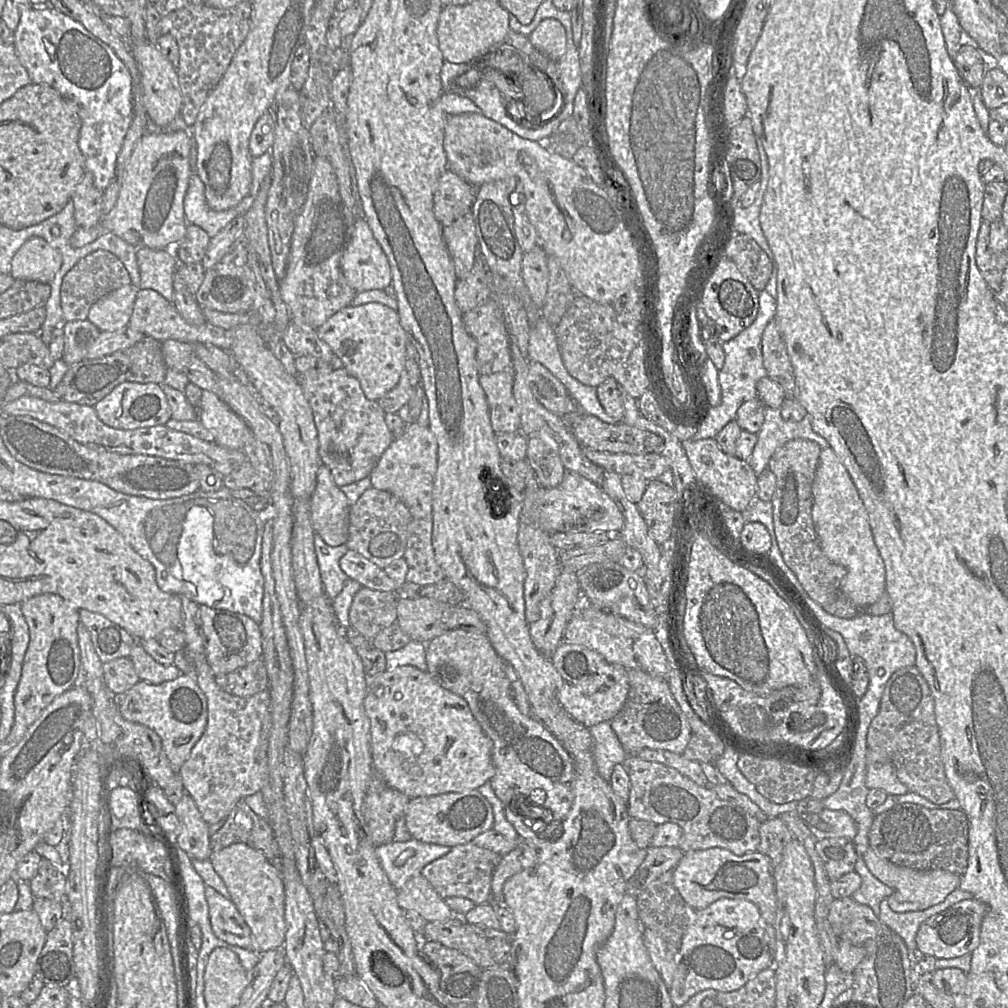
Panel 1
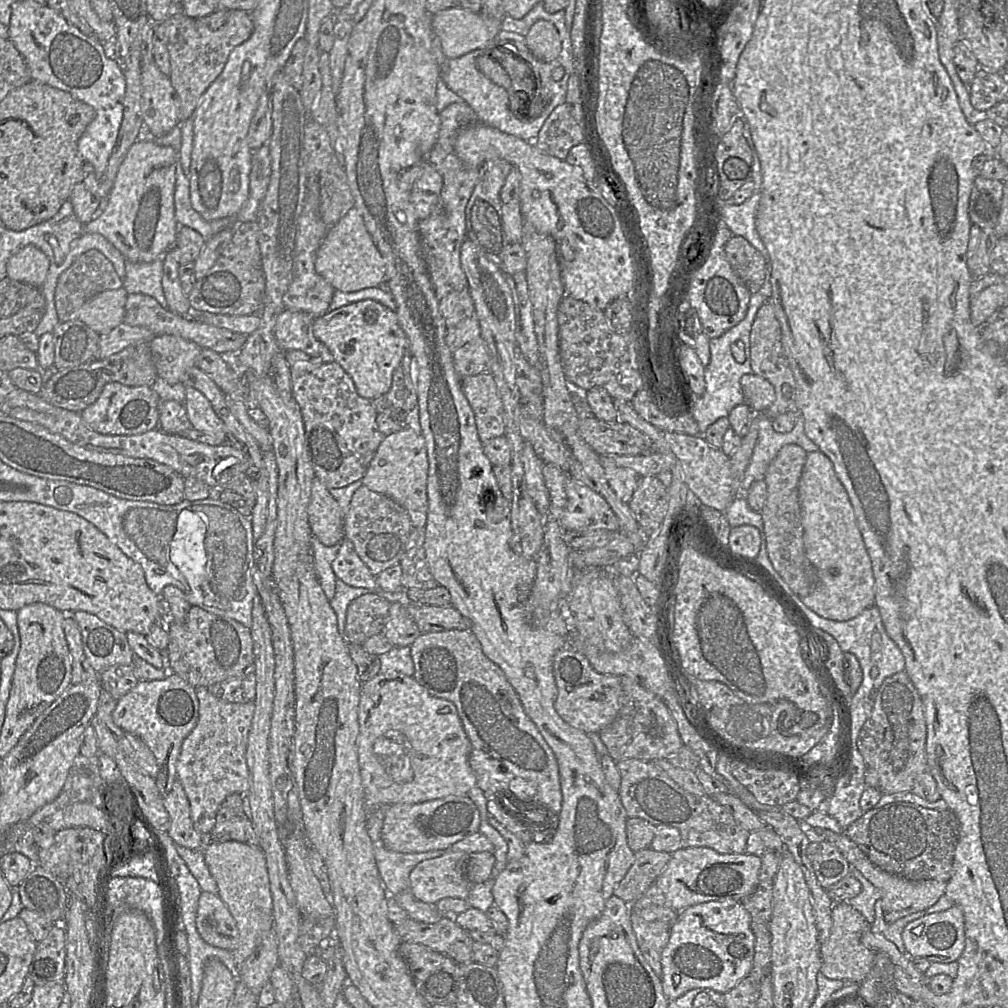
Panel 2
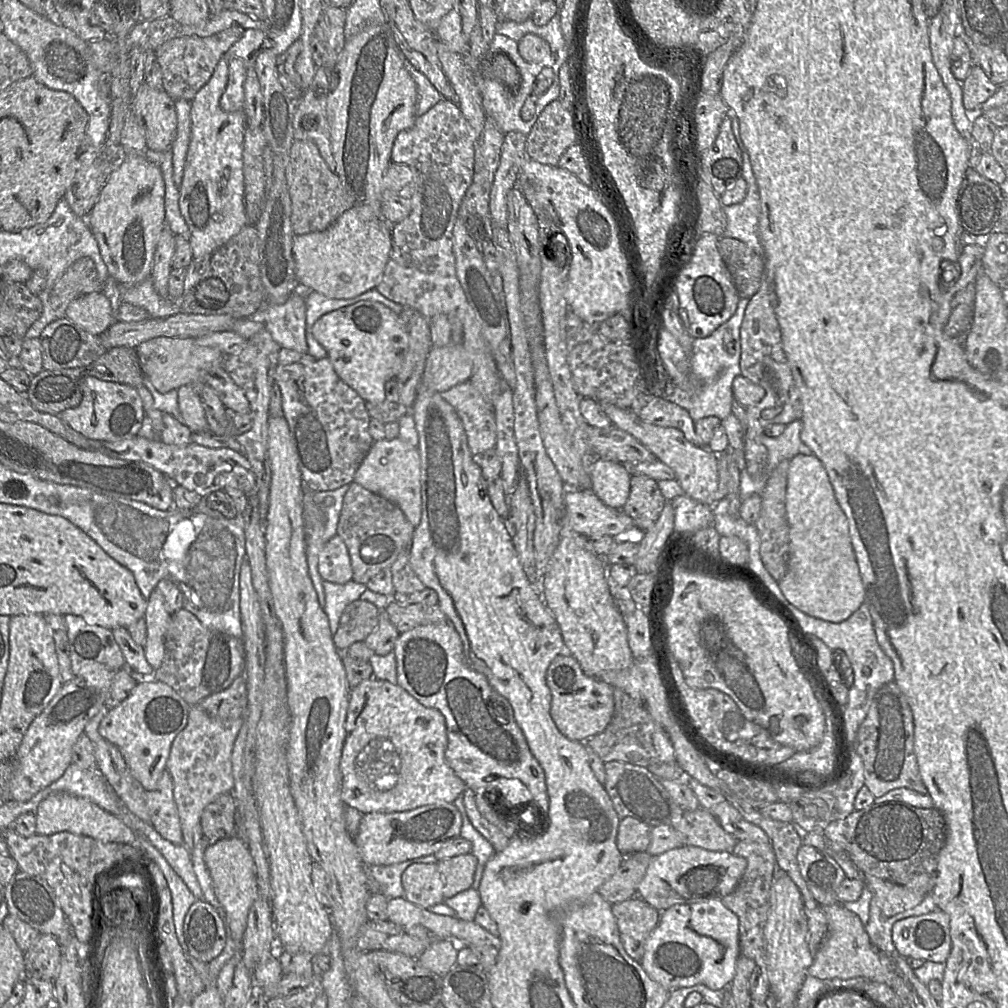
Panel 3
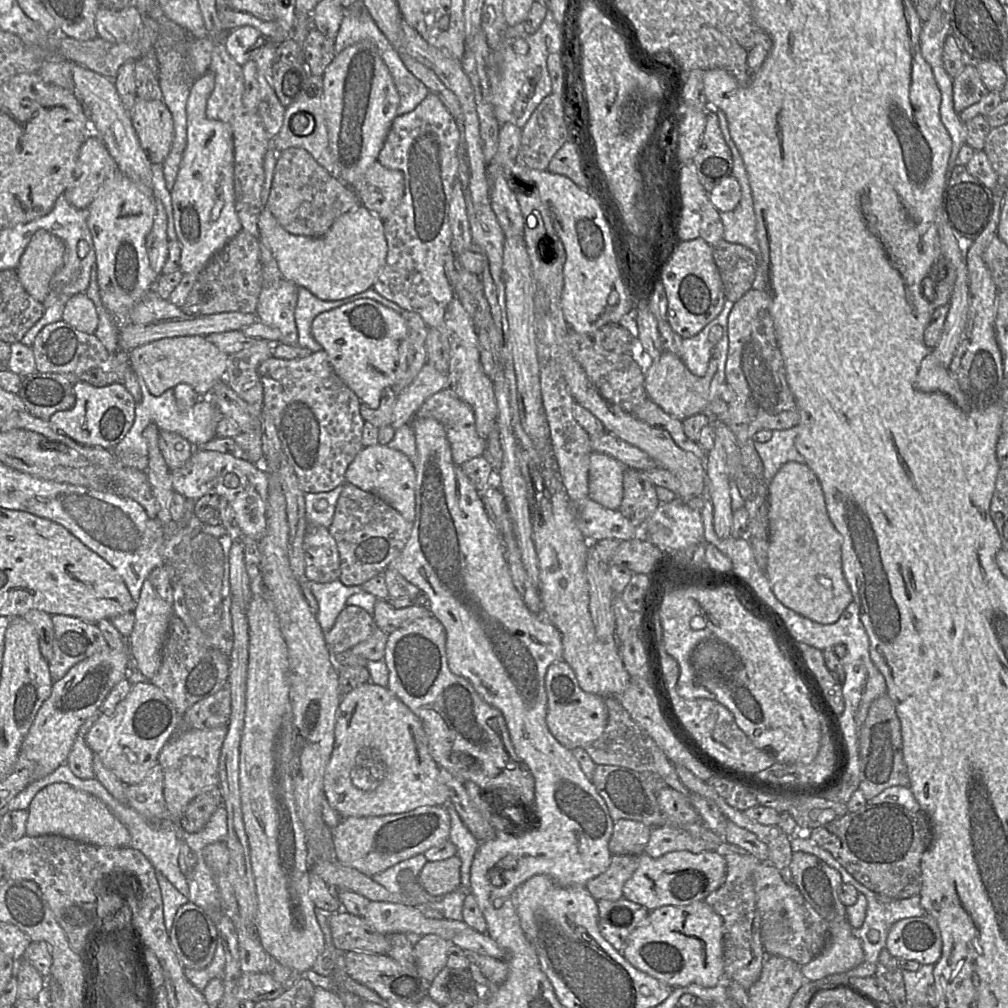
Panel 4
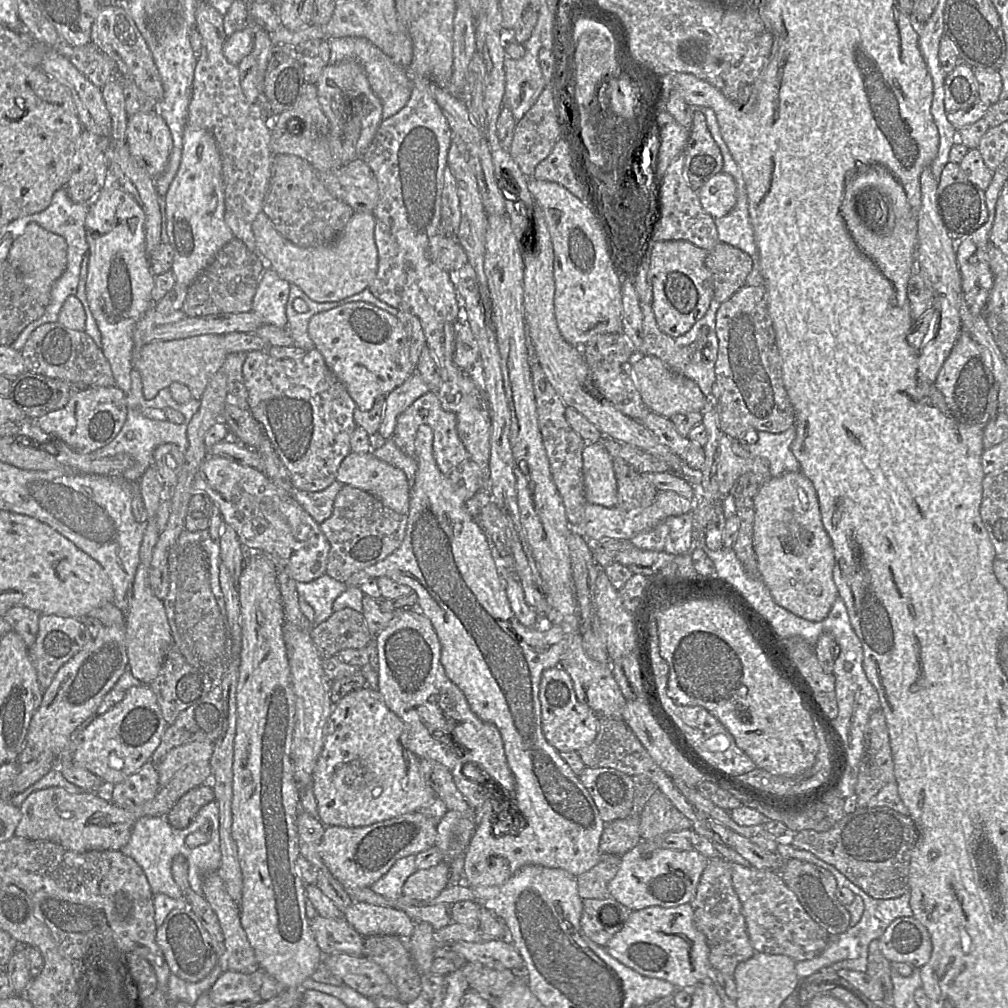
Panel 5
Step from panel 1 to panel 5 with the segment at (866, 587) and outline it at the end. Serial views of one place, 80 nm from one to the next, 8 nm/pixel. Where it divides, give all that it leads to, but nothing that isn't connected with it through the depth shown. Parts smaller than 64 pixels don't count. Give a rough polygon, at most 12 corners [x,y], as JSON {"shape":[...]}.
{"shape":[[772,477],[753,547],[773,600],[812,622],[839,595],[813,483]]}

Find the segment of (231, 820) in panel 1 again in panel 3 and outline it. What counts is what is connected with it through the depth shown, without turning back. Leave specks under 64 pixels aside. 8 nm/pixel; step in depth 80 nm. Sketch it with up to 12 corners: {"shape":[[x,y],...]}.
{"shape":[[230,793],[205,807],[200,824],[210,844],[236,836]]}

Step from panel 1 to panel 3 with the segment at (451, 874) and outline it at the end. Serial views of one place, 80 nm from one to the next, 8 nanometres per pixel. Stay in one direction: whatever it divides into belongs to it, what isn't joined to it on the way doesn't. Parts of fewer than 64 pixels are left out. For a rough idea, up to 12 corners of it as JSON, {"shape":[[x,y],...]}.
{"shape":[[418,863],[402,874],[404,897],[418,907],[443,902],[436,863]]}

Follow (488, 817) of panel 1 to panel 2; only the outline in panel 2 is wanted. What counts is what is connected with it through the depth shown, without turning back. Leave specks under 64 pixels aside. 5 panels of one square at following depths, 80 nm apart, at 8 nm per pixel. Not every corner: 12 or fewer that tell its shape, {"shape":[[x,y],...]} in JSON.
{"shape":[[468,795],[384,812],[379,843],[399,853],[448,850],[479,832]]}

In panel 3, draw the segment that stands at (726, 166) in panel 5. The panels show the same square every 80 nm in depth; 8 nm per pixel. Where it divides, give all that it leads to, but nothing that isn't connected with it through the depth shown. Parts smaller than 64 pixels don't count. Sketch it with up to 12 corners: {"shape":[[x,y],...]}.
{"shape":[[742,151],[742,202],[723,206],[724,236],[764,258],[758,233],[760,196],[749,155]]}

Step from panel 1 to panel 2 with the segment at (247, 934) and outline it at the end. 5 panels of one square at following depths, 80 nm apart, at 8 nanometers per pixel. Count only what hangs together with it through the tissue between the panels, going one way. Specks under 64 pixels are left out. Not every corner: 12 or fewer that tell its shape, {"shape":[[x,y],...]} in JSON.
{"shape":[[202,892],[196,929],[211,946],[233,951],[239,931],[218,895]]}

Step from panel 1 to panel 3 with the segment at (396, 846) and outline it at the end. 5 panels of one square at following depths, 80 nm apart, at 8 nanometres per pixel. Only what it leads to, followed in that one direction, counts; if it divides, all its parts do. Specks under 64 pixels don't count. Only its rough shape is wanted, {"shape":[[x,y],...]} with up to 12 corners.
{"shape":[[432,854],[367,868],[388,898],[404,897],[403,872],[413,864],[436,862]]}

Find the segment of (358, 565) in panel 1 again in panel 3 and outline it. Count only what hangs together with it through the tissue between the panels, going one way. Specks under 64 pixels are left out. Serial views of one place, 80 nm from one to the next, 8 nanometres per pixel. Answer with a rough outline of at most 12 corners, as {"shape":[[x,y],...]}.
{"shape":[[340,536],[321,550],[324,582],[352,581],[349,552]]}

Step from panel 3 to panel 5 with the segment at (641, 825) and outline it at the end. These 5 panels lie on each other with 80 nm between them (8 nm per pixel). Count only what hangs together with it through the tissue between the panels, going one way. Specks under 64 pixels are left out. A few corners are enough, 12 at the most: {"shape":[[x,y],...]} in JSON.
{"shape":[[640,816],[606,823],[599,849],[622,856],[641,842]]}

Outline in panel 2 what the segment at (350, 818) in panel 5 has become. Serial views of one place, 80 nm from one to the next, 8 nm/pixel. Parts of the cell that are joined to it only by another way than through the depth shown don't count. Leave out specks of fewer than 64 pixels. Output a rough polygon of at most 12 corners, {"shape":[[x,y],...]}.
{"shape":[[414,677],[362,683],[368,808],[468,795],[455,706]]}

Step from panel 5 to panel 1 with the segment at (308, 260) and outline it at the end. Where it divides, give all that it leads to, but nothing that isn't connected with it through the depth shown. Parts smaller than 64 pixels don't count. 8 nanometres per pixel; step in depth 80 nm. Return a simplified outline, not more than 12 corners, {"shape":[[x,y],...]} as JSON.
{"shape":[[364,217],[340,266],[356,292],[391,285],[388,259]]}

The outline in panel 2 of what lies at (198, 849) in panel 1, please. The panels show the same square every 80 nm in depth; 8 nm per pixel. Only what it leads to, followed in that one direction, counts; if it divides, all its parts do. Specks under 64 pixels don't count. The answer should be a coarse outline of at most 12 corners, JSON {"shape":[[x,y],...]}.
{"shape":[[178,780],[163,798],[175,845],[199,849],[190,803]]}

